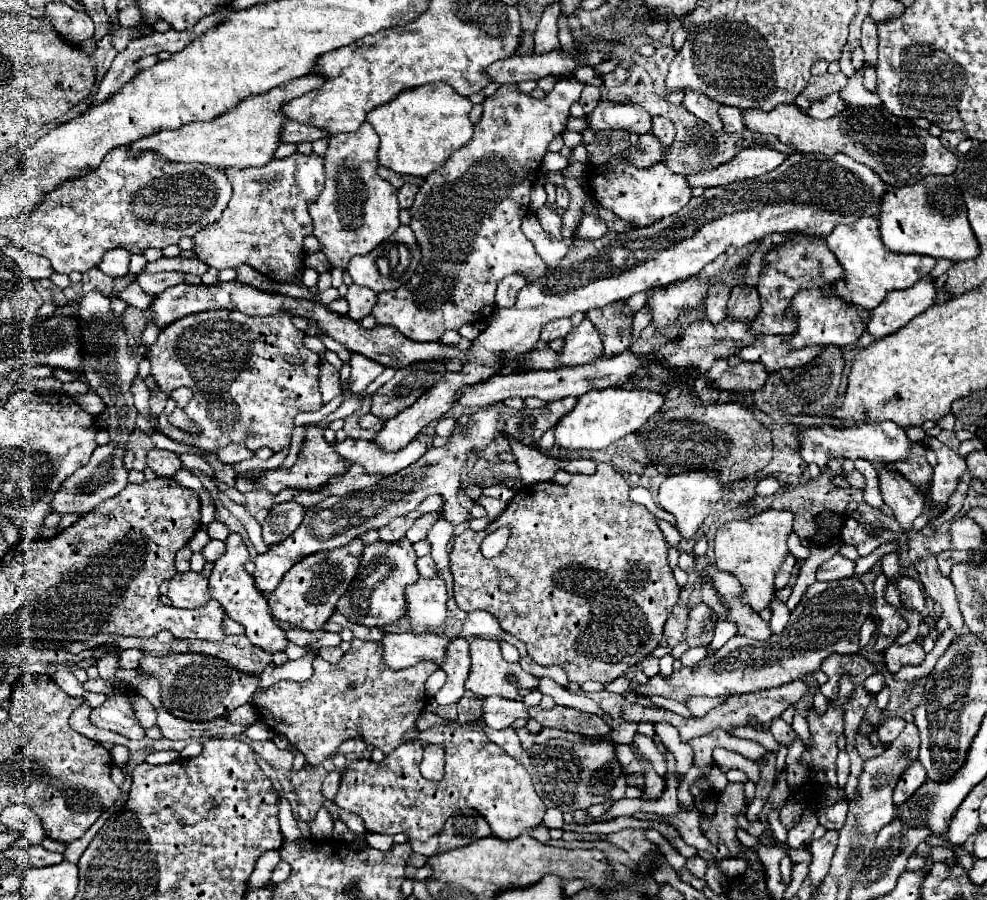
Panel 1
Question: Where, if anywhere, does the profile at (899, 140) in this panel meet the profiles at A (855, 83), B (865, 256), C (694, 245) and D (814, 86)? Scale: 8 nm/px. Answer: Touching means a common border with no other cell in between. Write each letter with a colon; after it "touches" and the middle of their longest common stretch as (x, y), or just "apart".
A: touches (865, 107)
B: apart
C: touches (849, 157)
D: touches (800, 108)

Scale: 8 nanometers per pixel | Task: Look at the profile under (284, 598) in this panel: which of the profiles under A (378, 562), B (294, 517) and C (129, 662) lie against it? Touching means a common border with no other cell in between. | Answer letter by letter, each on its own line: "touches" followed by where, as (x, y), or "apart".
A: touches (353, 578)
B: apart
C: apart

